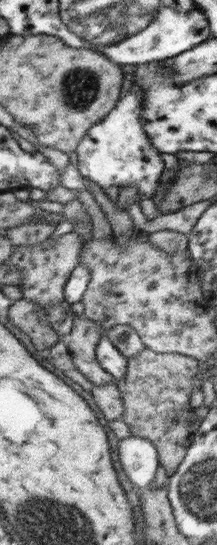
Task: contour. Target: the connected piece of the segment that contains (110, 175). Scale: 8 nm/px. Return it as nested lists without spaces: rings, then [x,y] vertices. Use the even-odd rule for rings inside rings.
[[[133,83],[130,84],[129,92],[115,105],[115,109],[95,124],[75,149],[78,156],[77,169],[84,178],[94,181],[103,190],[112,185],[118,185],[120,189],[134,185],[138,188],[139,200],[142,196],[152,198],[160,181],[167,177],[160,151],[150,143],[150,137],[142,127],[140,110],[140,85]]]

